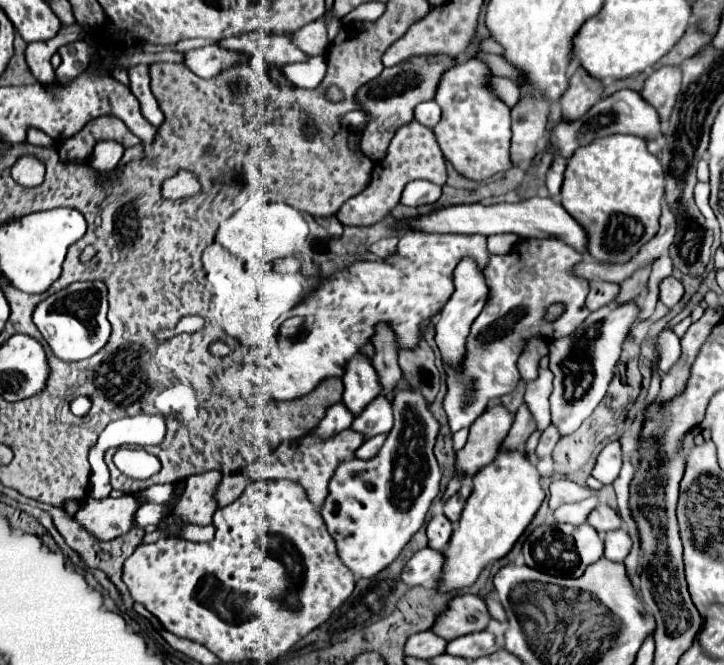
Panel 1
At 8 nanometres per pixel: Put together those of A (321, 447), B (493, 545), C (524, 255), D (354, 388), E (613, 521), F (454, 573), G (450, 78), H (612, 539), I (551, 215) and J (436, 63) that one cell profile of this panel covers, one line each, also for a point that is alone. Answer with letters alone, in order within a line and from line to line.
A
B F
C
D
E
G
H
I
J

